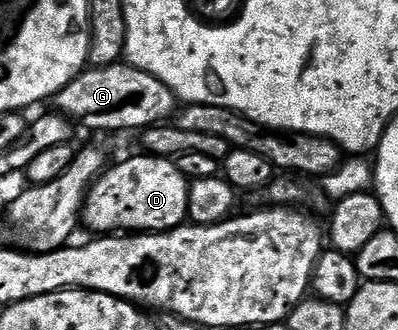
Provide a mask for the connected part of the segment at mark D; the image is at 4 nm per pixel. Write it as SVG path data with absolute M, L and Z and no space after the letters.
M145 154L134 156L123 164L107 167L106 171L90 185L86 193L86 202L82 210L81 219L94 234L114 234L119 230L129 230L134 234L148 232L171 232L174 228L181 228L187 223L190 214L190 185L191 181L179 170L173 159Z

